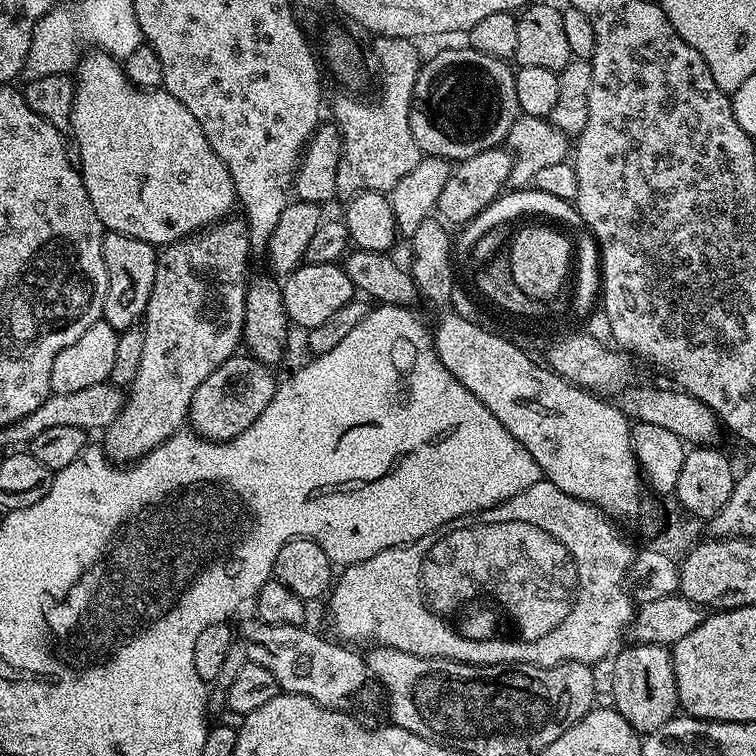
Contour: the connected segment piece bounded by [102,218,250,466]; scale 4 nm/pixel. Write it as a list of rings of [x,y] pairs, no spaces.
[[[228,218],[223,222],[217,222],[189,236],[187,240],[177,240],[176,243],[167,245],[157,255],[154,290],[150,294],[150,302],[146,306],[142,317],[142,327],[146,342],[142,346],[142,360],[138,362],[138,374],[134,374],[132,383],[127,389],[123,410],[118,414],[118,418],[114,418],[111,426],[103,429],[102,432],[102,436],[104,436],[104,441],[102,441],[103,450],[108,455],[109,460],[117,465],[128,466],[135,461],[141,460],[142,457],[150,454],[162,442],[166,442],[171,436],[181,431],[188,419],[188,411],[190,410],[190,402],[194,398],[194,390],[198,390],[198,386],[202,386],[202,382],[206,378],[210,378],[210,374],[214,374],[214,370],[218,370],[218,366],[222,366],[222,362],[226,362],[230,357],[237,355],[238,349],[241,347],[244,334],[244,293],[246,291],[244,275],[248,272],[250,249],[248,247],[248,230],[245,221],[240,218],[238,220],[232,219]]]

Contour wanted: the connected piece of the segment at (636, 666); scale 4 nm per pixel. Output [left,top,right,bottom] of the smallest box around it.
[612,642,680,734]

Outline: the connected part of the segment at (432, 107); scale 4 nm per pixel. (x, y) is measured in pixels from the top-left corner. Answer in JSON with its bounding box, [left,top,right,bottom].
[410,46,521,162]

